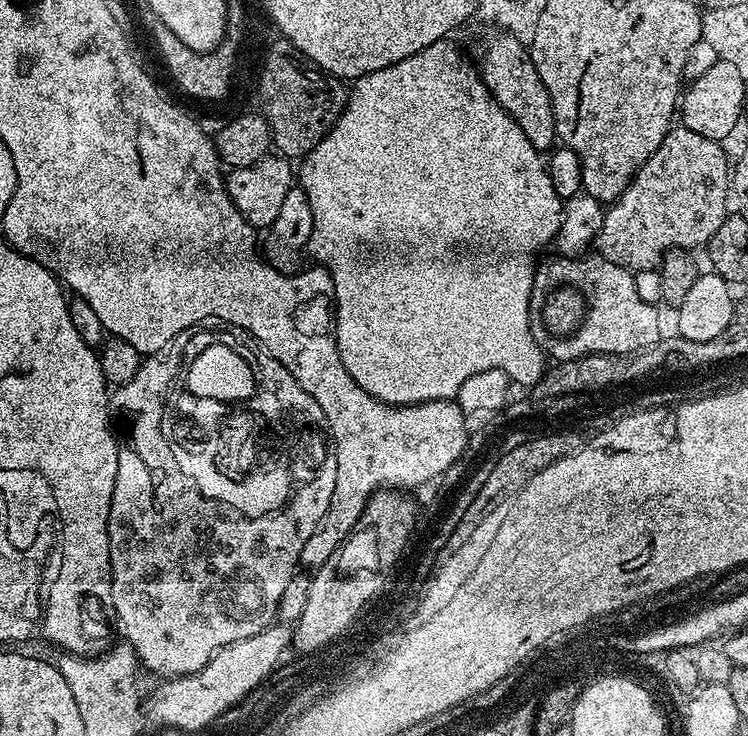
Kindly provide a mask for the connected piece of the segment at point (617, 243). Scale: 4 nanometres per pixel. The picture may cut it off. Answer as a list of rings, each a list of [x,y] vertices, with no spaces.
[[[669,128],[662,146],[658,146],[652,157],[636,171],[624,193],[607,205],[602,230],[594,241],[595,247],[600,247],[599,255],[635,274],[659,269],[664,255],[670,250],[696,250],[699,244],[700,247],[707,245],[730,213],[730,160],[728,162],[724,147],[721,141],[694,134],[694,130],[689,128]]]

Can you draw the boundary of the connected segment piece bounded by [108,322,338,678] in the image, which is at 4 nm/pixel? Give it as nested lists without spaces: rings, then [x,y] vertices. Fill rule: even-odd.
[[[223,322],[197,324],[195,328],[188,328],[181,333],[180,338],[168,343],[163,352],[145,355],[138,366],[138,374],[134,374],[134,378],[130,378],[130,382],[119,385],[110,396],[110,408],[118,417],[118,428],[122,433],[122,439],[119,441],[118,478],[114,482],[114,494],[108,519],[110,566],[112,567],[110,608],[111,611],[116,611],[114,624],[116,628],[120,627],[120,632],[124,635],[121,637],[136,651],[136,657],[140,660],[141,665],[147,671],[149,668],[154,675],[160,676],[156,678],[179,678],[194,674],[210,663],[212,655],[219,648],[225,648],[234,642],[242,642],[244,638],[250,638],[263,628],[269,627],[277,619],[282,593],[286,591],[290,578],[297,575],[299,568],[296,567],[301,567],[300,555],[306,542],[311,536],[316,535],[324,523],[324,517],[328,515],[328,507],[336,485],[338,462],[328,462],[328,472],[324,474],[324,476],[328,476],[330,494],[308,494],[308,490],[304,490],[304,488],[308,488],[308,484],[316,484],[316,476],[320,476],[320,472],[324,472],[324,440],[316,440],[316,448],[312,448],[312,436],[329,436],[328,432],[312,432],[312,428],[308,428],[308,424],[300,424],[300,420],[296,420],[296,408],[292,408],[292,400],[284,400],[284,392],[280,392],[280,388],[276,388],[276,384],[268,384],[268,376],[260,376],[260,368],[256,368],[256,352],[260,348],[258,341],[243,328],[233,328],[232,325]],[[268,396],[272,396],[272,400],[276,400],[276,412],[280,412],[280,452],[284,452],[284,472],[288,472],[290,482],[288,503],[278,511],[265,516],[241,516],[232,513],[231,509],[224,507],[217,500],[197,496],[196,490],[192,490],[188,480],[184,480],[180,475],[180,470],[176,466],[176,461],[172,460],[172,454],[168,448],[204,448],[204,424],[216,424],[216,408],[228,408],[228,412],[236,412],[236,408],[240,408],[240,412],[244,412],[244,408],[248,408],[248,412],[256,412],[256,400],[264,400],[264,408],[268,408]],[[136,560],[140,564],[156,564],[156,576],[152,572],[143,576],[139,566],[136,565]]]

